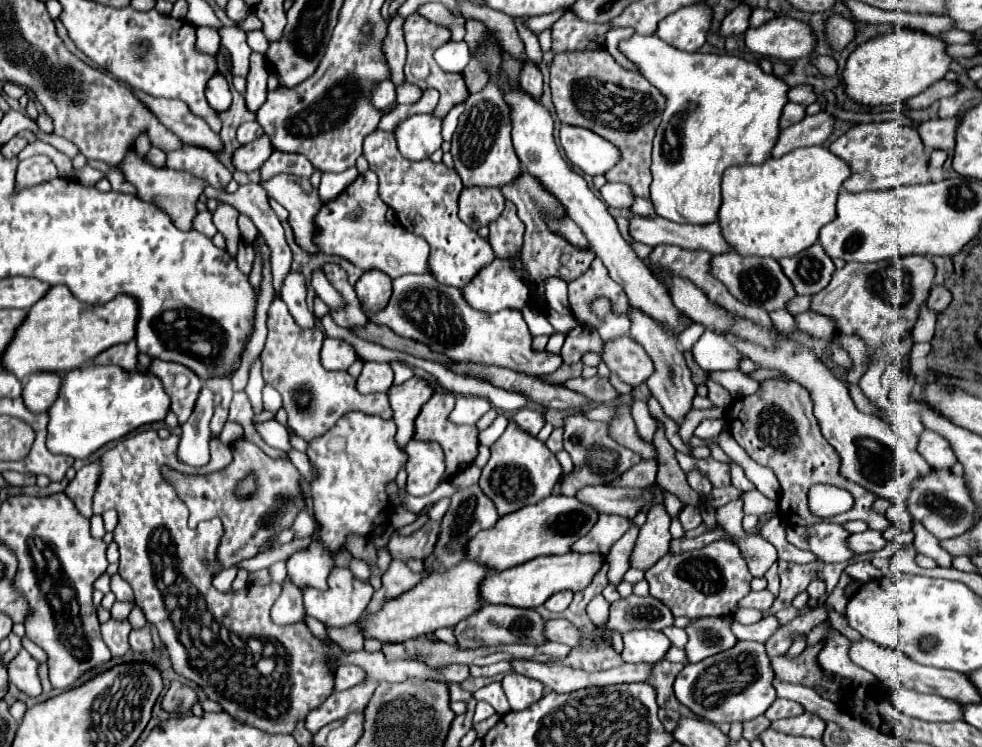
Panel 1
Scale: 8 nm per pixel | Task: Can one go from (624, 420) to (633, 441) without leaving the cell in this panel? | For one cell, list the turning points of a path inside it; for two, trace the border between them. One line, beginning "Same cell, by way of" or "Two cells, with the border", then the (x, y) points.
Same cell, by way of (628, 431)

